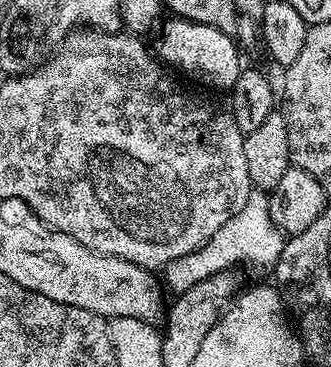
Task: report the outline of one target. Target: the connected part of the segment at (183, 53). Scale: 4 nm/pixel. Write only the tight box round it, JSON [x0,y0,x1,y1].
[157,17,241,92]

